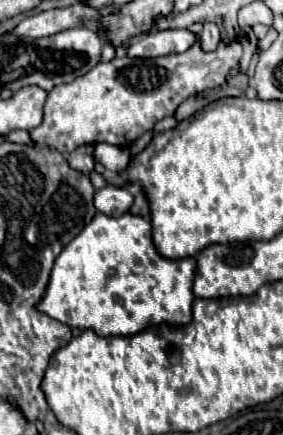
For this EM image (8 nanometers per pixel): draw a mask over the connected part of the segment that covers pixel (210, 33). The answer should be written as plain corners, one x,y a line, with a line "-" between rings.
205,22
201,33
201,47
205,51
213,51
220,41
219,28
215,23

